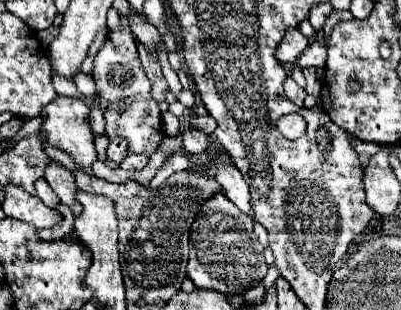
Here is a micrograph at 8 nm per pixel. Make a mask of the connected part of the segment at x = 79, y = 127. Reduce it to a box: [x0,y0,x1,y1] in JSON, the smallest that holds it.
[42,97,98,179]

